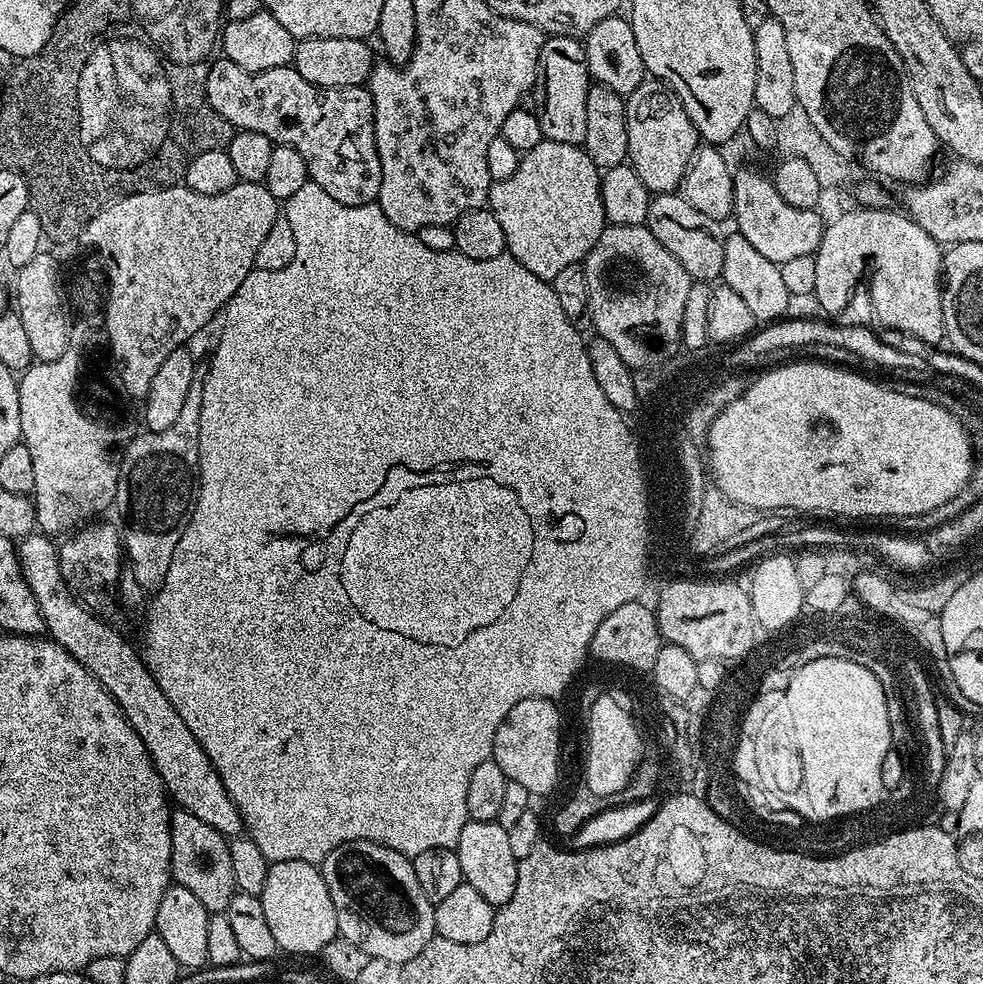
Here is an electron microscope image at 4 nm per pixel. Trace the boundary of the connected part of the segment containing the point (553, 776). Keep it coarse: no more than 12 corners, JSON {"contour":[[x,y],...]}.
{"contour":[[522,698],[492,759],[532,798],[560,780],[560,708]]}

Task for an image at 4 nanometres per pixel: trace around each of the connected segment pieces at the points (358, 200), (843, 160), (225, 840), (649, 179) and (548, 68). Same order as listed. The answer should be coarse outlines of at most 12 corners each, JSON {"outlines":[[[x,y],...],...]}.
{"outlines":[[[218,58],[208,101],[306,158],[334,202],[379,201],[367,87]],[[795,106],[777,124],[777,153],[818,177],[817,212],[832,223],[854,204],[859,165]],[[172,812],[173,881],[209,913],[238,891],[229,837]],[[663,80],[626,98],[627,163],[676,192],[698,147]],[[548,36],[534,111],[545,140],[583,145],[583,43]]]}

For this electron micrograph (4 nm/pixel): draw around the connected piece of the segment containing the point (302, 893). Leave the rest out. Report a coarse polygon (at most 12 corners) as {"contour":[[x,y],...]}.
{"contour":[[269,863],[259,897],[281,953],[338,935],[323,871]]}

